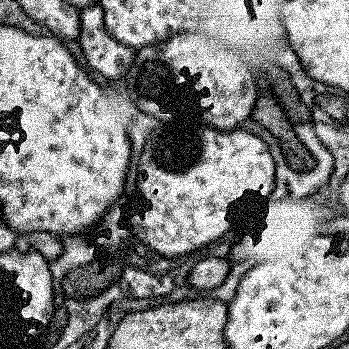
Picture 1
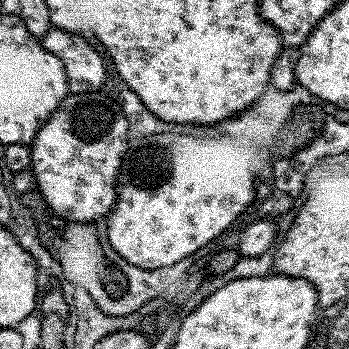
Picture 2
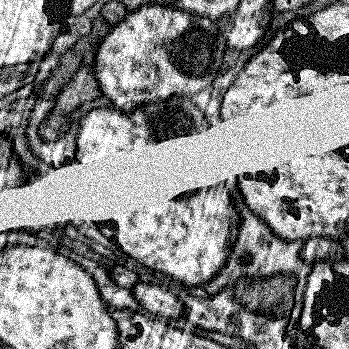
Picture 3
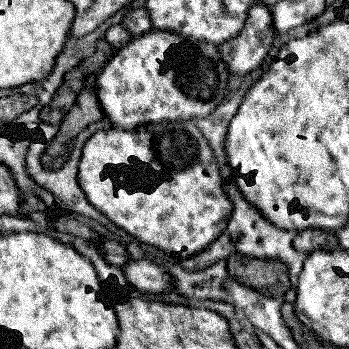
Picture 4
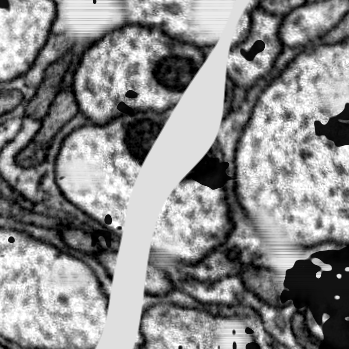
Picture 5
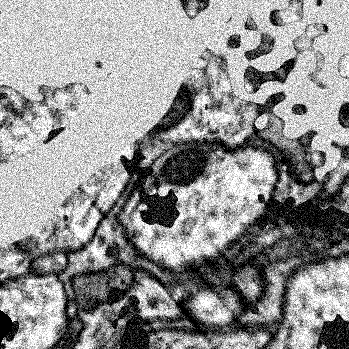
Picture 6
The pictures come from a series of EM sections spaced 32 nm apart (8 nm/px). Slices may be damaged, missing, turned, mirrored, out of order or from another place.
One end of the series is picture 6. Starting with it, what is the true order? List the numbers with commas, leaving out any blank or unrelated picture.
6, 3, 4, 2, 1, 5

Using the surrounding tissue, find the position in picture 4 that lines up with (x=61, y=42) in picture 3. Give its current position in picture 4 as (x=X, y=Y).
(x=66, y=62)

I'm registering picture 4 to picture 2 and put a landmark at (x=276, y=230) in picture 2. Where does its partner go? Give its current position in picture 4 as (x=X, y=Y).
(x=157, y=290)

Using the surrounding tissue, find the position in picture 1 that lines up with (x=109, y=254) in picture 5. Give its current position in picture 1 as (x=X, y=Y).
(x=224, y=260)

